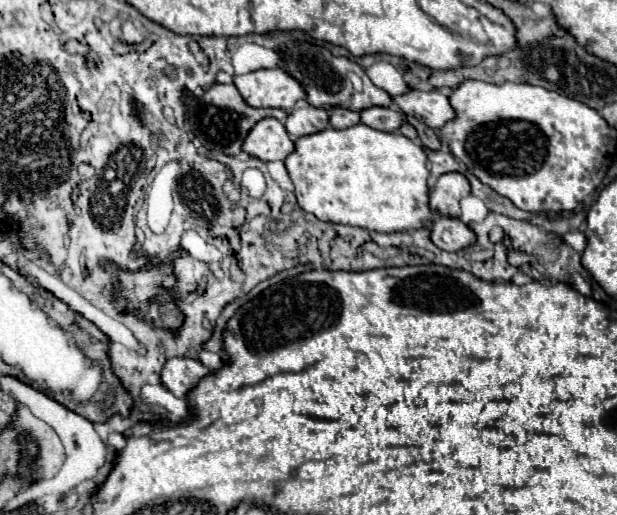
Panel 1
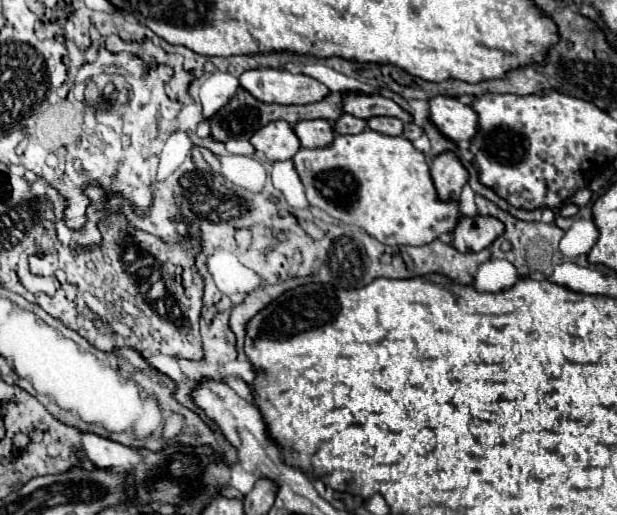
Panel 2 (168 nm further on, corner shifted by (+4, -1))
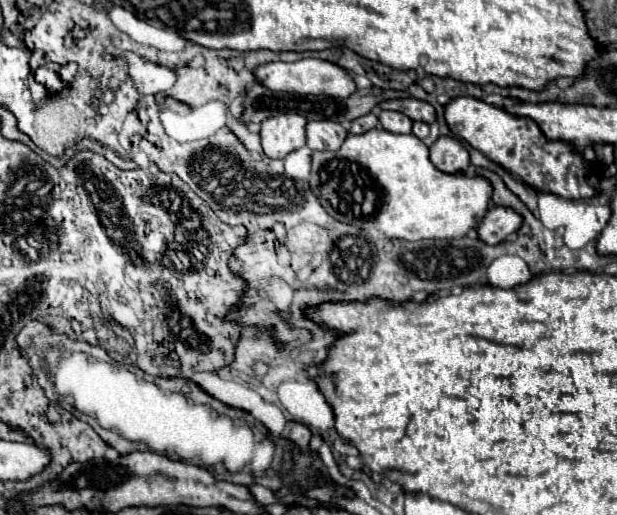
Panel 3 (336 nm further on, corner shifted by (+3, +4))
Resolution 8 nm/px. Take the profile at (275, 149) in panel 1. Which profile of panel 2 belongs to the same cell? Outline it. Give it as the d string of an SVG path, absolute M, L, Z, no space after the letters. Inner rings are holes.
M272 121L264 125L250 137L250 143L258 153L264 153L268 161L292 159L300 149L300 141L292 133L292 125L286 121Z

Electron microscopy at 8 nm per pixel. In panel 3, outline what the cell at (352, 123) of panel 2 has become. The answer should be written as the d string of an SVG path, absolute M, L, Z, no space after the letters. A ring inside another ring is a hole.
M371 112L371 114L365 114L365 116L361 116L361 118L357 118L353 124L351 124L351 134L363 134L363 132L367 132L367 130L371 130L371 128L375 128L379 124L379 120L377 120L377 116Z

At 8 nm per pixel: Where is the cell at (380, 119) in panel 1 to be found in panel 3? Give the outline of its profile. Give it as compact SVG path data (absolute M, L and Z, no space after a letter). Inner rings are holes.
M381 110L377 116L379 116L379 124L389 132L395 132L395 134L409 134L411 132L413 120L401 112Z

